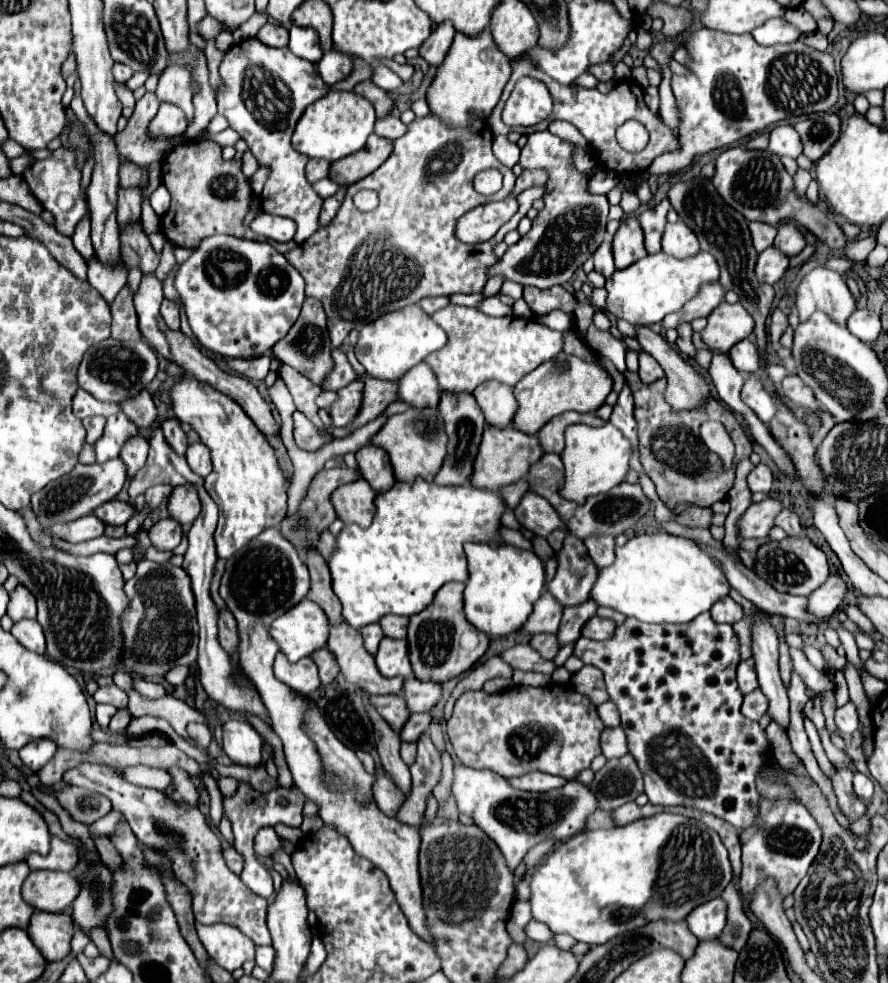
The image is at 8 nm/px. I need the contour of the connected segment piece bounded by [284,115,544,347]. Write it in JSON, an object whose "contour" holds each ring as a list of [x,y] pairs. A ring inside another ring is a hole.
{"contour":[[[428,115],[428,117],[422,117],[422,119],[414,119],[414,123],[408,125],[408,133],[394,141],[394,151],[392,151],[392,155],[390,155],[374,173],[370,173],[368,177],[364,177],[364,179],[360,179],[358,183],[354,183],[354,185],[348,187],[346,199],[344,199],[344,203],[340,205],[340,209],[338,209],[338,213],[334,215],[334,219],[332,219],[326,227],[320,227],[308,241],[304,241],[302,245],[294,247],[292,251],[288,251],[288,253],[284,255],[284,257],[288,259],[288,263],[304,277],[304,281],[306,281],[306,295],[312,295],[312,297],[316,297],[318,301],[322,301],[322,305],[324,305],[324,309],[326,309],[326,315],[328,315],[328,333],[330,333],[330,337],[332,337],[332,345],[334,345],[334,347],[338,347],[340,343],[344,343],[344,339],[348,337],[348,333],[350,333],[354,327],[362,327],[362,325],[366,325],[366,323],[372,323],[372,321],[376,321],[380,315],[384,315],[384,313],[388,313],[388,311],[396,311],[396,309],[402,309],[402,307],[406,307],[406,305],[420,303],[420,299],[424,299],[424,297],[454,295],[454,293],[480,293],[480,291],[484,289],[484,285],[486,285],[486,281],[488,281],[488,269],[490,269],[490,267],[496,263],[496,259],[498,259],[498,257],[494,255],[494,245],[500,243],[500,241],[504,239],[504,235],[506,235],[510,229],[516,229],[516,227],[518,227],[518,221],[528,213],[528,209],[532,207],[534,199],[542,197],[542,193],[544,193],[542,187],[532,187],[532,189],[520,193],[520,195],[516,197],[516,199],[518,199],[518,211],[516,211],[516,215],[514,215],[504,227],[500,227],[500,231],[498,231],[490,241],[476,243],[476,245],[466,245],[466,243],[460,243],[460,241],[458,241],[458,237],[456,237],[456,221],[458,221],[466,211],[474,209],[476,205],[484,205],[484,203],[488,203],[488,201],[494,201],[494,199],[504,199],[504,197],[506,197],[506,189],[512,189],[512,187],[514,187],[514,173],[512,173],[510,169],[504,169],[504,165],[500,167],[500,161],[496,161],[496,157],[494,157],[494,153],[492,153],[492,139],[494,139],[494,135],[492,135],[492,131],[488,129],[488,123],[484,123],[482,119],[476,119],[476,121],[474,121],[470,127],[466,127],[466,129],[448,129],[448,127],[446,127],[438,117],[434,117],[434,115]],[[490,167],[492,167],[492,169],[498,169],[498,171],[504,175],[504,187],[500,189],[500,193],[490,195],[490,197],[484,197],[484,195],[480,195],[480,193],[474,191],[472,179],[474,179],[474,175],[476,175],[478,171],[484,171],[484,169],[490,169]],[[360,189],[374,189],[374,191],[380,195],[380,205],[378,205],[374,211],[362,213],[362,211],[358,211],[358,209],[354,207],[352,197],[354,197],[354,193],[360,191]]]}

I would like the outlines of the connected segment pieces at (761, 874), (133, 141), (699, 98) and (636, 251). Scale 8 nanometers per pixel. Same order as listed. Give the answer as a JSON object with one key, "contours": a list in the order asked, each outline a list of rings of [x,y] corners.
{"contours":[[[[760,795],[760,813],[756,825],[746,829],[740,835],[742,843],[742,877],[740,877],[740,895],[744,901],[752,901],[756,887],[766,881],[774,879],[778,893],[782,897],[794,893],[800,879],[806,875],[808,867],[812,865],[818,847],[822,841],[822,831],[816,825],[814,817],[808,809],[796,801],[768,801],[768,797]]],[[[148,91],[136,103],[136,109],[128,121],[128,127],[114,137],[120,155],[140,167],[146,167],[154,161],[164,161],[164,157],[170,153],[170,145],[166,141],[150,141],[146,137],[148,123],[158,113],[158,107],[160,107],[160,101],[156,93]]],[[[698,29],[686,39],[692,55],[690,75],[674,75],[672,91],[680,113],[680,151],[656,157],[648,167],[650,175],[672,175],[686,169],[696,155],[720,149],[742,137],[760,133],[768,125],[792,115],[830,111],[838,101],[838,75],[830,53],[816,51],[800,41],[776,47],[762,47],[750,33],[728,35],[712,29]]],[[[628,217],[620,223],[620,229],[612,239],[612,255],[616,269],[626,269],[648,255],[644,249],[644,235],[638,219]]]]}

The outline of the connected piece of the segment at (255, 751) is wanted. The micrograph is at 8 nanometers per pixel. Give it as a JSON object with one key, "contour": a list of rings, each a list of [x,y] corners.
{"contour":[[[244,719],[224,723],[224,753],[236,765],[258,767],[262,763],[262,737]]]}

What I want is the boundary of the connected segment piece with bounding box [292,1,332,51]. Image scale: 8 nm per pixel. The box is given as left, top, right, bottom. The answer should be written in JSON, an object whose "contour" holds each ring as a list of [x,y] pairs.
{"contour":[[[304,1],[304,5],[300,5],[296,13],[292,13],[292,23],[316,29],[322,49],[332,49],[332,11],[324,1]]]}

